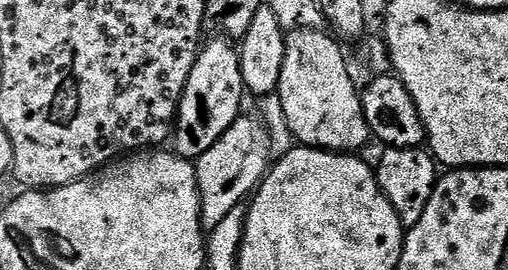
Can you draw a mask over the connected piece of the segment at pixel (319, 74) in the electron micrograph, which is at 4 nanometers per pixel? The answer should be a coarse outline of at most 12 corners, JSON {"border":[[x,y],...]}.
{"border":[[322,28],[286,34],[277,96],[300,146],[372,140],[347,57]]}

